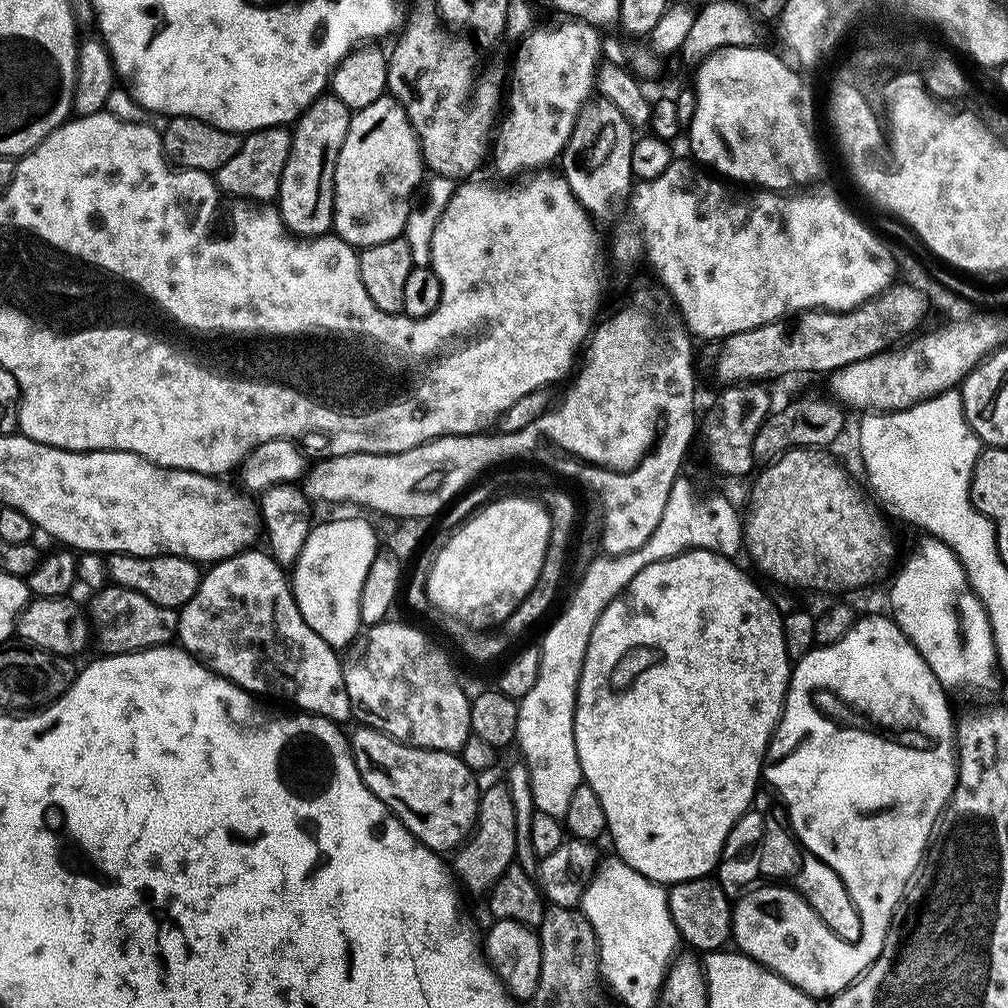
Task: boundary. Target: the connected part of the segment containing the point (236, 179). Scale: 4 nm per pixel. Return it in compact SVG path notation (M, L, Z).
M287 127L259 128L256 132L249 132L240 141L238 154L226 162L214 174L217 189L225 197L235 198L240 202L248 200L264 200L270 202L274 194L280 189L282 170L286 170L286 158L290 158L292 133Z

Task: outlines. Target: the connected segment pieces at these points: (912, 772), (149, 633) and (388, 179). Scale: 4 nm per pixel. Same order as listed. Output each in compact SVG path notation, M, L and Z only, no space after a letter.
M887 615L884 616L868 616L865 620L864 617L857 619L856 625L845 636L838 638L838 642L811 648L804 657L795 661L792 676L788 679L788 695L784 698L784 711L781 712L780 723L777 724L772 740L768 743L768 755L762 769L766 784L768 780L769 786L776 791L773 793L787 804L792 804L792 820L796 820L796 828L800 828L800 836L808 840L808 849L816 848L816 852L820 852L820 856L824 856L824 860L828 860L832 868L840 868L840 876L844 876L844 880L848 880L849 887L853 887L856 901L862 906L866 921L866 931L862 933L862 942L858 942L858 946L853 947L849 943L841 942L840 939L833 939L826 925L821 923L816 914L809 911L807 902L790 886L753 887L735 901L732 910L731 939L734 944L736 940L735 947L745 956L758 961L770 971L778 973L786 982L790 982L798 990L802 990L813 998L821 998L820 996L831 998L842 990L846 990L868 971L871 964L878 958L878 954L882 954L888 933L893 927L892 915L895 914L896 907L901 907L906 882L909 881L910 874L916 868L918 858L923 854L932 828L933 817L941 809L940 804L944 803L948 790L956 789L958 783L958 728L954 720L952 724L952 708L948 705L949 693L944 685L938 682L934 670L930 670L922 654L918 654L918 650L906 638L906 634L897 626L895 620Z
M105 586L93 596L96 597L90 607L90 620L94 625L95 639L100 639L101 653L120 656L124 652L141 652L173 643L177 635L177 609L163 608L134 590L115 586Z
M385 94L378 98L378 102L370 102L370 106L355 109L350 122L350 130L346 130L346 142L342 142L342 150L338 154L338 166L334 166L334 214L332 215L332 228L335 235L357 250L369 248L378 242L390 242L394 238L403 236L408 215L412 213L414 207L412 195L415 194L416 187L420 184L420 179L422 179L422 184L425 176L426 169L424 167L424 155L420 153L420 139L416 136L415 129L412 128L411 120L408 119L408 109L395 96Z

